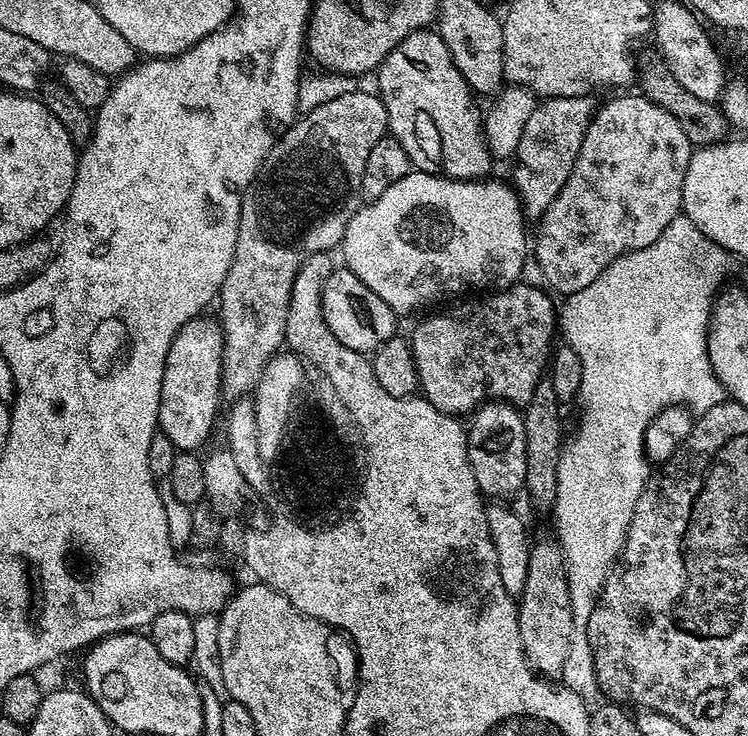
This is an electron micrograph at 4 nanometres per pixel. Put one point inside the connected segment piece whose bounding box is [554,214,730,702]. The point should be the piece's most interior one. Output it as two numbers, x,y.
641,328

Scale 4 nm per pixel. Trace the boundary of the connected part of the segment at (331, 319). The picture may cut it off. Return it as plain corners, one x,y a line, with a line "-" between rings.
346,266
337,267
330,278
326,278
326,286
322,286
320,305
322,318
330,334
334,334
334,338
338,338
342,346
355,352
371,354
390,337
397,335
398,314
390,306
386,306
386,302
378,298
378,294
374,294
371,283
363,275
352,272

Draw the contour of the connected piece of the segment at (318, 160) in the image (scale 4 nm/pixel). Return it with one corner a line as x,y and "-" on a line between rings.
353,90
341,94
339,98
334,98
331,102
325,102
322,106
303,113
295,124
290,125
288,131
281,135
270,150
268,157
262,162
254,182
250,182
250,186
244,191
242,206
240,207
240,221
238,222
238,242
234,246
234,258
230,262
230,270
222,282
218,297
218,305
220,304
218,319
220,327
224,329
224,356
220,360
222,362
220,395
225,405
230,406
235,400
245,399
260,383
260,379
264,377
264,371
269,360
285,347
284,326
286,324
286,314
288,313
290,294
298,270
304,265
306,258
310,258
319,252
331,253
333,251
332,247
335,244
337,247
343,241
350,218
354,218
356,211
362,207
360,187
362,186
362,174
366,170
366,157
370,155
370,149
374,147
374,142
381,140
387,132
388,115
386,114
386,106
381,102
379,95
375,91
359,92
359,90

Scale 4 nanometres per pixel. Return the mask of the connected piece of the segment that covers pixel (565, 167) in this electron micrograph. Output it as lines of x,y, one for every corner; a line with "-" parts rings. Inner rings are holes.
589,96
547,97
539,101
534,113
530,114
515,155
515,159
520,160
521,166
528,172
516,168
510,177
529,221
539,221
550,202
558,198
562,186
566,186
566,178
570,178
570,170
578,158
578,150
582,150
582,139
592,124
596,109
594,101

